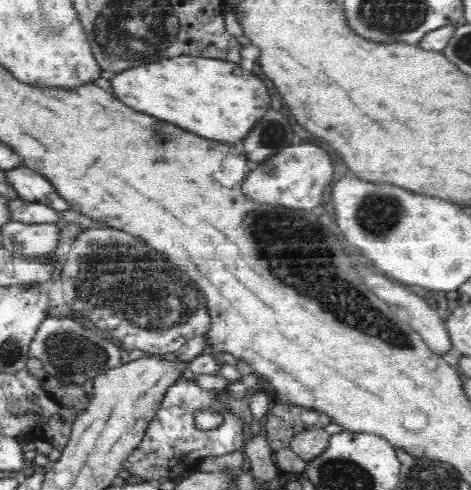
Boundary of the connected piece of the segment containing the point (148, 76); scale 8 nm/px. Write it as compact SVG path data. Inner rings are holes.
M177 56L126 71L118 71L110 79L110 86L113 96L138 112L144 110L150 116L178 124L180 128L196 132L202 138L225 143L244 140L246 134L252 130L252 126L259 122L258 118L270 108L270 94L262 79L258 80L253 73L248 74L248 71L236 63L216 60L214 56Z

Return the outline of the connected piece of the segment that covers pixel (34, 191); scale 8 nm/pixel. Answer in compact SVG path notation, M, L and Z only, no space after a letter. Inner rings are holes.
M26 166L6 170L6 179L14 187L20 199L34 203L44 204L49 208L65 212L71 205L64 200L45 175L28 170Z

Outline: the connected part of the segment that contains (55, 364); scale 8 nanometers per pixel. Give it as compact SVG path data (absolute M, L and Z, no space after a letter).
M48 315L40 323L35 339L32 340L29 358L38 359L43 364L44 372L61 383L83 386L86 380L120 366L122 351L119 344L96 335L72 318Z

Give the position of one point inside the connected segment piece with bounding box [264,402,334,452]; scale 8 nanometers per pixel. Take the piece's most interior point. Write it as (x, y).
(286, 420)

